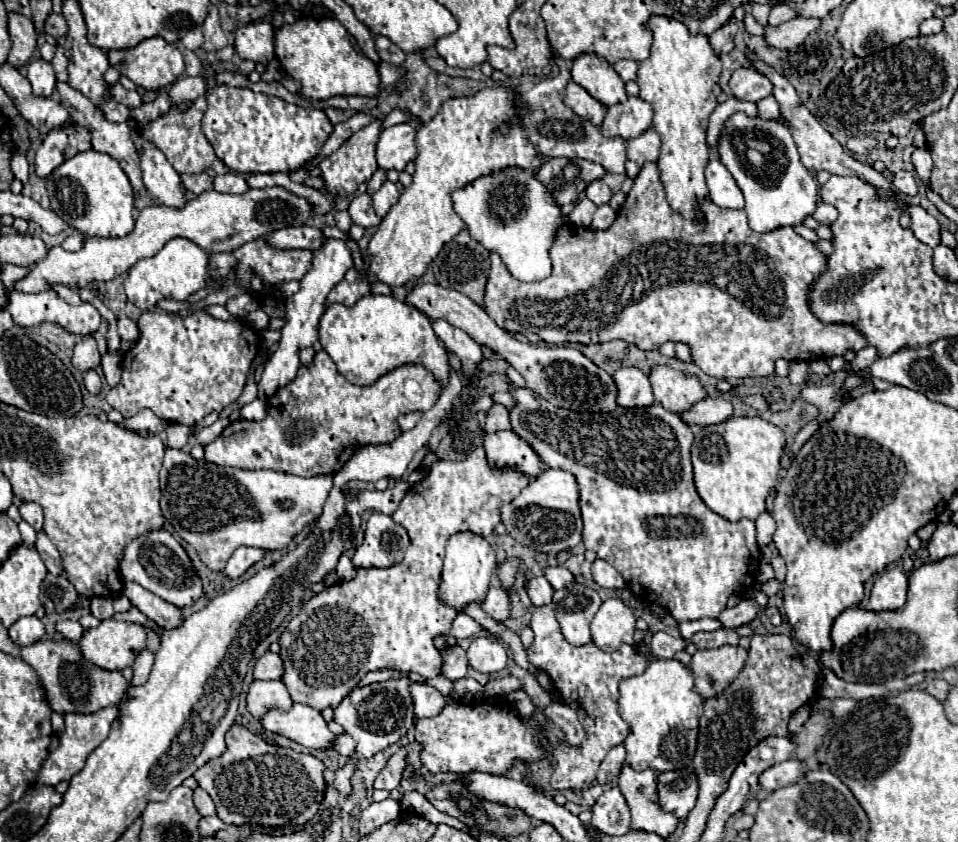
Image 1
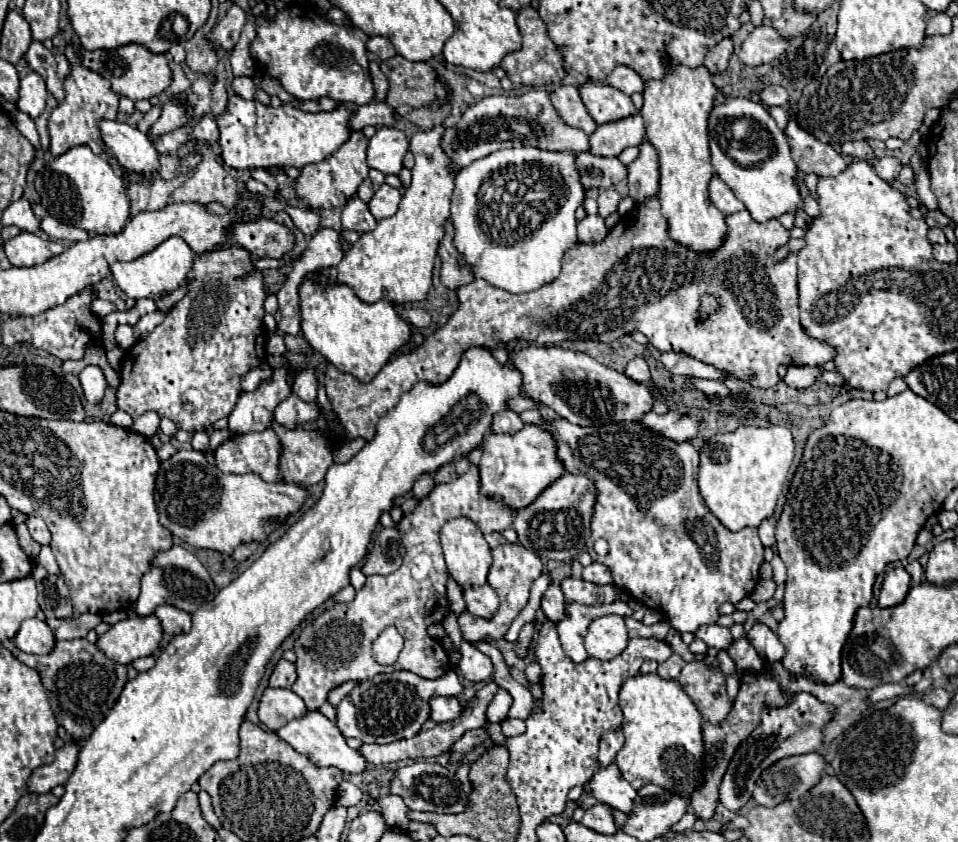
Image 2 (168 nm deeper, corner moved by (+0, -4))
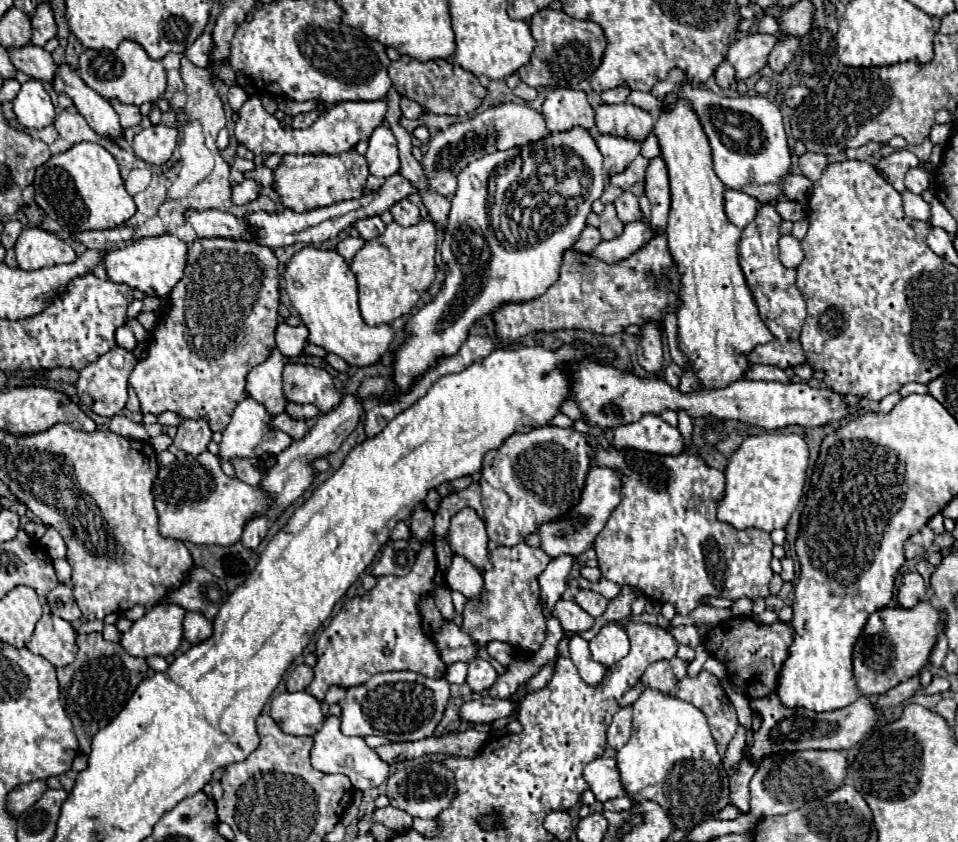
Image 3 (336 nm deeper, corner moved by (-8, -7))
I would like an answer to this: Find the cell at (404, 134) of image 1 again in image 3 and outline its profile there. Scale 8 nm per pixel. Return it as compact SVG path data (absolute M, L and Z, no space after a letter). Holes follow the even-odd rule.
M376 127L370 135L370 145L366 151L366 161L370 167L370 173L376 177L390 177L398 173L400 169L400 157L398 157L398 145L396 137L388 127Z

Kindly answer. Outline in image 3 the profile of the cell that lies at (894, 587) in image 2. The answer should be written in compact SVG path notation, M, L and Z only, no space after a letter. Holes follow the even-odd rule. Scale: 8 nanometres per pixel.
M904 573L900 589L898 589L898 603L904 609L912 609L926 593L924 581L920 573Z

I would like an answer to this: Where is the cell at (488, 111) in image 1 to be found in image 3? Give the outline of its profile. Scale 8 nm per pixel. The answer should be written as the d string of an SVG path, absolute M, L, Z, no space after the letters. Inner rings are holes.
M420 219L420 223L402 227L398 223L386 225L386 231L364 243L350 263L352 273L358 279L360 311L368 325L392 323L394 319L412 313L420 297L430 289L436 277L436 241L438 233L432 221Z

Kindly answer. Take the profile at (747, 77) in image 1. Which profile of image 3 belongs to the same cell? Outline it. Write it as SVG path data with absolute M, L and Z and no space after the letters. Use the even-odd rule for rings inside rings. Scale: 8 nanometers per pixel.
M790 87L786 93L784 93L784 103L792 109L796 109L800 105L800 101L804 99L804 95L808 93L806 87Z

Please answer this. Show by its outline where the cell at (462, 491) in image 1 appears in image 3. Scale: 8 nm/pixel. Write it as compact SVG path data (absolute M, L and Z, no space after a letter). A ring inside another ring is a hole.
M472 483L462 491L450 493L440 501L440 507L434 515L434 533L430 541L422 541L422 547L418 551L416 563L412 571L404 577L380 577L376 587L366 591L364 597L352 597L344 603L340 613L332 617L330 625L324 627L324 631L316 639L316 657L318 663L314 667L314 679L308 685L308 693L316 697L318 701L324 701L326 691L332 685L338 687L356 687L366 683L372 675L384 673L384 671L414 671L432 679L442 679L446 675L446 665L436 649L436 643L430 635L424 633L422 625L422 613L420 613L420 599L434 597L436 591L436 545L444 541L448 535L448 525L452 515L456 515L460 509L470 507L474 509L480 519L484 519L484 509L480 503L480 485ZM390 649L390 655L384 655L382 651Z

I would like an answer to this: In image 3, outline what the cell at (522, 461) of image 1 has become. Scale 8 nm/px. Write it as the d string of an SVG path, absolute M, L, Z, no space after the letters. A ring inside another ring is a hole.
M552 425L536 427L530 433L514 433L498 449L488 451L480 487L490 541L508 547L518 545L530 533L536 533L542 523L566 515L580 501L592 451L594 447L584 433Z

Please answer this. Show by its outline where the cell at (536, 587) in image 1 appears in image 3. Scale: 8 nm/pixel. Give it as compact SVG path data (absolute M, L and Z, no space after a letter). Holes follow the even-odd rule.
M560 599L556 603L554 617L560 621L562 629L568 633L588 631L594 623L594 619L576 601L570 601L570 599Z

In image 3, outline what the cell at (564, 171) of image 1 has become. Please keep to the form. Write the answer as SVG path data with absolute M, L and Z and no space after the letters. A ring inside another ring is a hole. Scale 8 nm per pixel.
M638 155L622 173L610 175L610 185L616 185L616 187L620 187L620 189L628 189L628 187L632 187L634 183L638 183L638 181L644 179L646 167L648 167L648 159L644 159L642 155Z

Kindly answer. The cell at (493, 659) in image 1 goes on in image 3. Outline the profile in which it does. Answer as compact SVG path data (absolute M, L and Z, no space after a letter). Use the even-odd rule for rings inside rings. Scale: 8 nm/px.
M474 659L474 661L468 663L468 677L466 677L466 681L472 687L472 691L480 693L480 691L490 689L494 685L496 677L498 677L498 673L494 671L494 667L488 661Z

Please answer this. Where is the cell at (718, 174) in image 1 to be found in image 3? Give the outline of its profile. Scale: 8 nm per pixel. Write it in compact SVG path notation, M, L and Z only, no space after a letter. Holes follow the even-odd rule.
M726 189L726 191L724 191L724 207L726 207L728 219L730 219L736 227L744 229L744 227L754 219L760 203L758 203L754 197L746 195L746 193Z

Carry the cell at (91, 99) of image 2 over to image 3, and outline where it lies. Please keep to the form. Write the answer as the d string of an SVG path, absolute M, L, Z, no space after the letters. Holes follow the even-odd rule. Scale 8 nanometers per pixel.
M110 101L110 105L112 105L112 107L116 109L116 113L120 115L120 123L122 123L124 129L126 129L126 127L134 127L134 125L140 123L142 115L140 115L140 111L138 111L136 105L124 105L122 101Z

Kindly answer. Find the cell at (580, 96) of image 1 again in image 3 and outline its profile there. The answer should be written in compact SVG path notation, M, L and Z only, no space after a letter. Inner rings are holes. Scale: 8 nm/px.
M552 89L542 105L542 113L550 133L562 133L574 127L582 127L594 133L594 109L590 107L586 93L576 89Z

